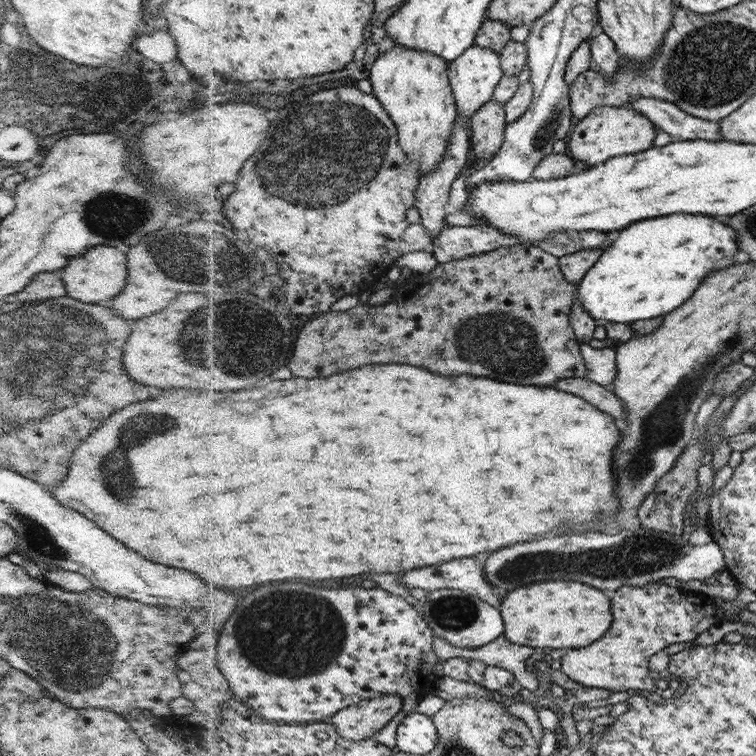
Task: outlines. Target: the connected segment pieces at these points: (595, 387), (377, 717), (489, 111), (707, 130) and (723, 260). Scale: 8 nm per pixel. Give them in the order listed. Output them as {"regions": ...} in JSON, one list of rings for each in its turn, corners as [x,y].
{"regions":[[[[566,378],[555,382],[552,386],[558,390],[566,391],[568,394],[575,394],[580,398],[586,398],[586,402],[592,402],[598,406],[598,410],[606,410],[606,414],[620,418],[624,422],[626,417],[626,406],[624,402],[614,394],[611,387],[596,384],[585,378]]],[[[384,694],[340,710],[332,718],[332,723],[345,738],[361,742],[386,728],[394,718],[403,714],[403,710],[402,695]]],[[[494,98],[481,106],[470,120],[472,144],[471,157],[475,160],[488,160],[494,156],[504,140],[506,110]]],[[[642,96],[626,105],[652,119],[660,130],[664,130],[672,137],[677,136],[682,141],[696,139],[724,141],[719,121],[696,118],[673,102]]],[[[672,214],[646,219],[646,222],[634,222],[634,226],[627,226],[619,231],[620,236],[612,246],[604,250],[596,265],[585,275],[577,287],[577,301],[584,311],[602,327],[607,322],[632,322],[650,320],[658,316],[672,313],[685,305],[710,274],[717,273],[724,267],[734,264],[732,258],[740,250],[737,234],[734,228],[728,228],[706,214]]]]}

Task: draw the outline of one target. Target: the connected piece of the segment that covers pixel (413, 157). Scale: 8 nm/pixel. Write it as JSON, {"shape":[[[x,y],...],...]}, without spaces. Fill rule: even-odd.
{"shape":[[[392,45],[380,54],[373,66],[373,94],[385,104],[386,110],[400,128],[401,146],[410,162],[422,166],[420,179],[444,162],[454,136],[457,122],[457,100],[450,78],[451,63],[434,52]]]}

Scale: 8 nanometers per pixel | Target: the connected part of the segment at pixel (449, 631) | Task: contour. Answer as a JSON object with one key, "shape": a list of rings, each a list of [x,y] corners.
{"shape":[[[442,589],[429,593],[424,615],[436,635],[460,648],[477,649],[505,634],[501,611],[467,591]]]}

